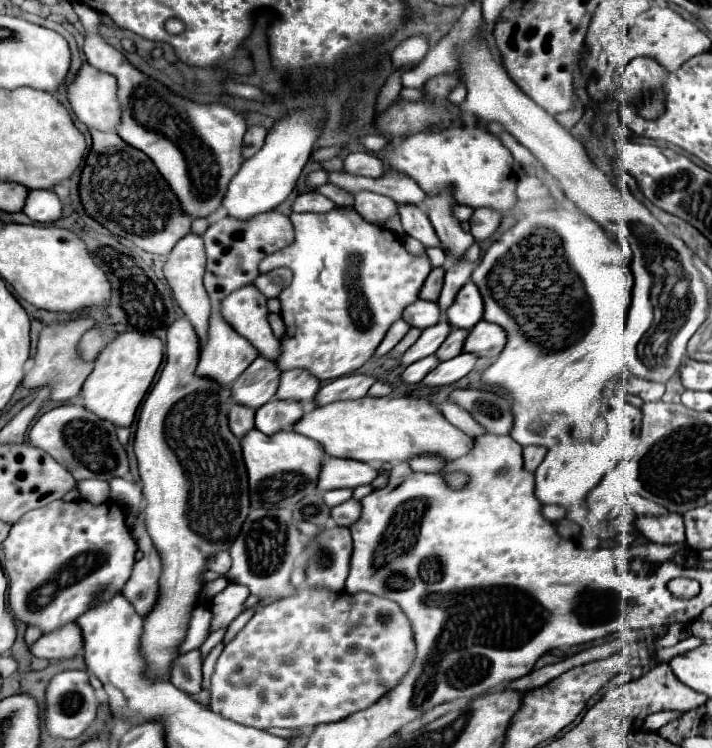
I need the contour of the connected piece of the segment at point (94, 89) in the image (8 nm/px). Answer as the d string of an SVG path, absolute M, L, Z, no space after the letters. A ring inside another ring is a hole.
M83 63L77 77L67 83L67 99L81 123L99 131L115 131L119 103L113 75Z

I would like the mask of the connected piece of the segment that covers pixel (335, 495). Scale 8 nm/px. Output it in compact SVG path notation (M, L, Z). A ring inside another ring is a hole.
M333 489L333 491L325 491L323 493L323 501L329 505L329 507L335 507L347 499L351 499L353 491L351 489Z

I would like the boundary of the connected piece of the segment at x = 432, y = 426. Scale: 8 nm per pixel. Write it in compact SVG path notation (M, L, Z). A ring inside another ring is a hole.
M361 397L337 401L307 411L291 431L317 441L331 457L345 457L363 463L399 463L421 453L437 453L447 461L463 457L473 447L473 439L453 427L435 405L415 397Z

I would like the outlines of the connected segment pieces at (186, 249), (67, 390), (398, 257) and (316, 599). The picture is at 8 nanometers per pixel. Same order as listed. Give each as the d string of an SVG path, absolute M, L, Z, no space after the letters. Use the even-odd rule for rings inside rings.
M189 233L185 235L169 253L165 265L163 265L163 275L173 291L173 297L177 301L177 305L181 307L181 311L185 313L185 317L191 321L191 325L195 327L195 333L199 337L199 345L203 349L205 341L207 341L207 329L209 329L209 317L213 311L213 303L209 299L209 295L205 293L203 277L205 275L205 247L202 236Z
M91 315L43 327L43 331L39 335L39 343L37 343L37 353L33 357L33 365L29 367L29 371L23 379L23 387L27 387L27 389L47 387L51 391L49 397L53 401L69 401L69 399L77 397L81 393L81 387L83 387L87 375L93 371L93 361L81 361L81 353L79 353L79 341L81 341L83 333L89 331L89 327L93 327Z
M335 207L329 213L291 213L295 225L295 241L285 249L267 255L259 263L259 273L269 273L277 267L291 267L293 281L279 293L281 319L285 333L279 339L281 353L277 367L285 369L309 369L317 379L337 379L357 371L375 353L383 341L389 325L401 319L405 305L419 297L421 285L431 271L427 255L409 255L403 243L385 227L367 223L353 207Z
M301 587L293 597L285 597L259 609L245 629L229 645L225 645L211 677L209 705L215 713L255 729L301 729L305 725L315 727L319 723L341 721L343 717L373 705L373 701L383 697L385 691L393 689L393 685L397 685L397 681L401 681L405 675L405 669L409 669L413 661L413 649L411 625L397 603L369 593L349 595L345 591L333 593L327 589ZM259 675L277 675L277 693L271 685L265 685L263 679L261 687L253 687L251 693L237 693L247 681L259 683L255 681Z

